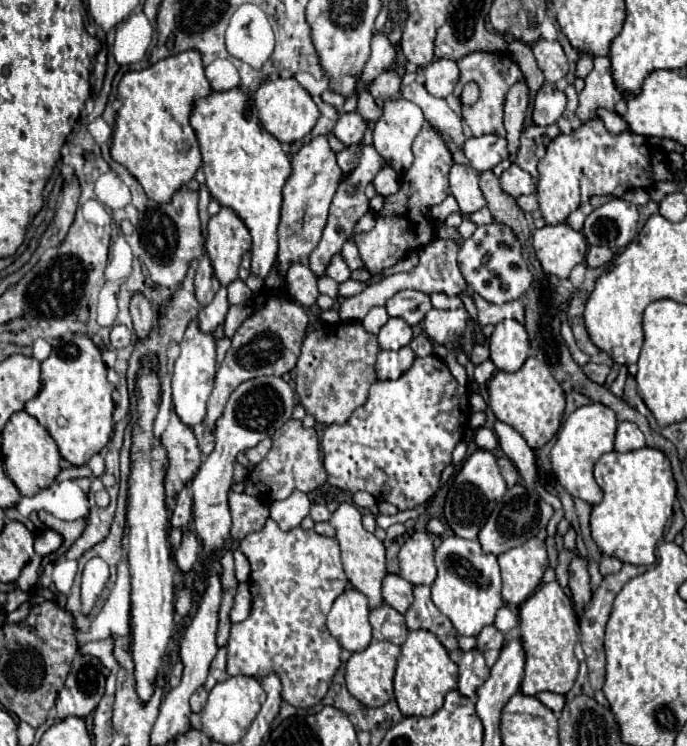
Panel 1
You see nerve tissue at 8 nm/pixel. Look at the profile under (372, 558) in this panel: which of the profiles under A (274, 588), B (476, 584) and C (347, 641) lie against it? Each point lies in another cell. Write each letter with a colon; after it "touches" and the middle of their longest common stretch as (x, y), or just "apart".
A: touches (341, 560)
B: apart
C: touches (362, 594)

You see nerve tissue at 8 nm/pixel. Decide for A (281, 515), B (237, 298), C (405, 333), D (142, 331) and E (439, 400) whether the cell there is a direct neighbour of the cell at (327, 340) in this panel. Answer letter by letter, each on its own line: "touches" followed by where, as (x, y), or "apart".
A: apart
B: apart
C: touches (378, 342)
D: apart
E: touches (355, 408)

